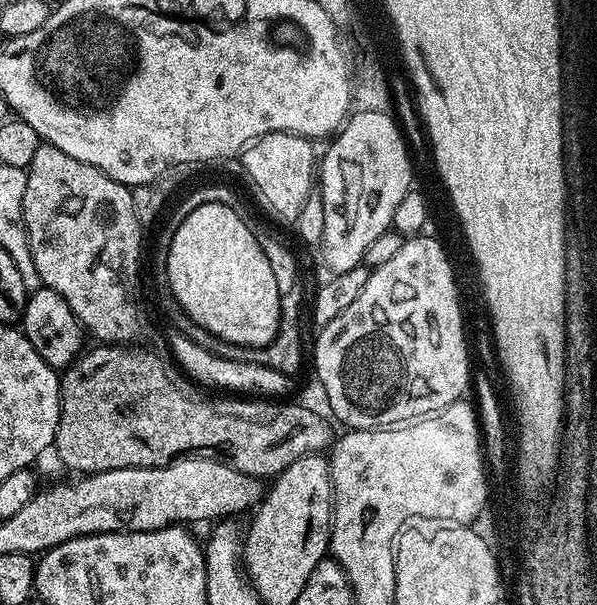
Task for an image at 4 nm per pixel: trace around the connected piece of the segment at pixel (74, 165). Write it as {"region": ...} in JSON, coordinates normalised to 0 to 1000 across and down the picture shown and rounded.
{"region":[[[77,235],[65,236],[55,253],[55,268],[49,268],[42,283],[45,312],[39,322],[39,372],[67,471],[102,486],[141,544],[166,560],[161,564],[179,572],[224,564],[219,560],[233,542],[233,516],[236,522],[236,463],[219,445],[231,440],[241,403],[229,377],[219,311],[183,294],[183,288],[162,281],[162,274],[129,268],[116,261],[109,248],[95,248],[95,241]]]}

